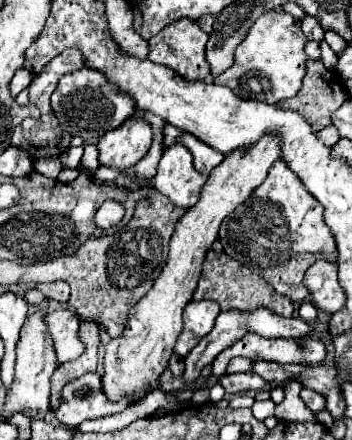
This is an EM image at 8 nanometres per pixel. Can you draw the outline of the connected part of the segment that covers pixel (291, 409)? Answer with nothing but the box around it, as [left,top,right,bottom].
[275,381,315,421]

